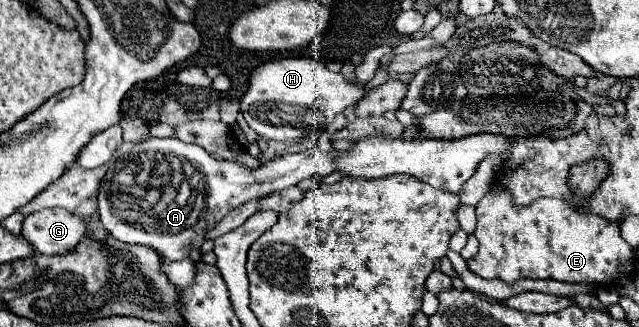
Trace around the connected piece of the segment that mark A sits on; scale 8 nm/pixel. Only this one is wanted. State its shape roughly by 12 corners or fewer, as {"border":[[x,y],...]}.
{"border":[[175,137],[99,187],[115,239],[187,259],[231,209],[341,171],[459,193],[509,137],[363,137],[257,169]]}

